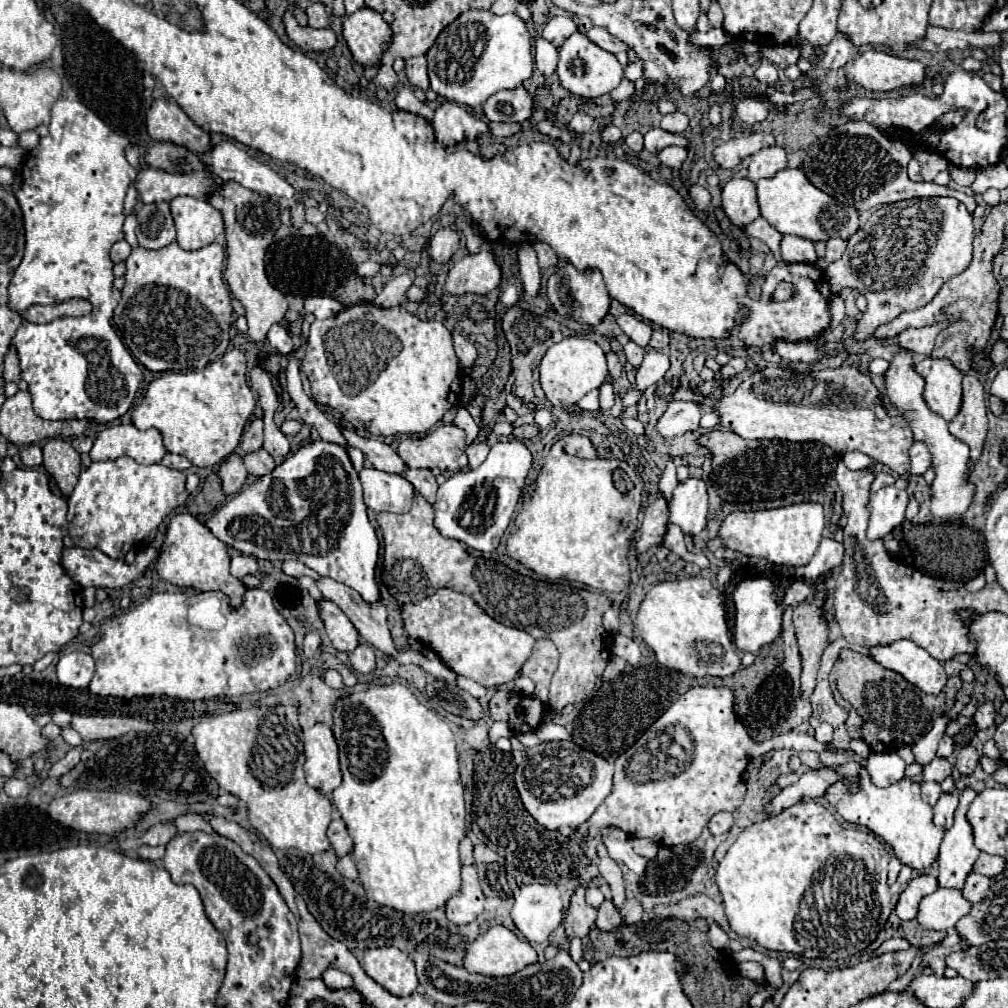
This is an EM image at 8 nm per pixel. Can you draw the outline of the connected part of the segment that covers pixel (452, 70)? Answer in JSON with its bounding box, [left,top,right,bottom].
[425,10,533,106]

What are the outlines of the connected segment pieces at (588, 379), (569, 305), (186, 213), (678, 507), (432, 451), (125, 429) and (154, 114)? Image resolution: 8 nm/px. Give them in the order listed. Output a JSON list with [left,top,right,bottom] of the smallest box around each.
[[539,336,607,406],[547,262,611,326],[169,196,223,250],[669,478,709,534],[397,424,467,474],[89,424,167,464],[147,98,209,154]]

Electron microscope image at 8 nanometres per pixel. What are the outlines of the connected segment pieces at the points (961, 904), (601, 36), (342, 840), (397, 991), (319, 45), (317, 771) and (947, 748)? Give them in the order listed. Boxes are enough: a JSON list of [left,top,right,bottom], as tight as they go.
[[917,888,971,930],[585,26,627,54],[327,818,353,858],[363,946,419,998],[283,12,337,52],[305,724,341,796],[937,734,953,758]]

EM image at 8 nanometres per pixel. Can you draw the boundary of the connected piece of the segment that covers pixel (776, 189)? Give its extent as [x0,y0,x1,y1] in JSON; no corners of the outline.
[757,168,859,242]

